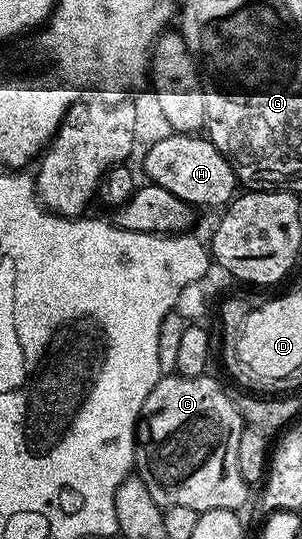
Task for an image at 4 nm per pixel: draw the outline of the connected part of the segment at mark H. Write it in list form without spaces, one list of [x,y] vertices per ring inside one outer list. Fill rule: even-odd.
[[[167,134],[156,140],[144,156],[144,172],[151,183],[170,190],[182,202],[197,209],[223,209],[232,203],[238,192],[236,169],[232,161],[220,153],[218,146],[200,134]]]

